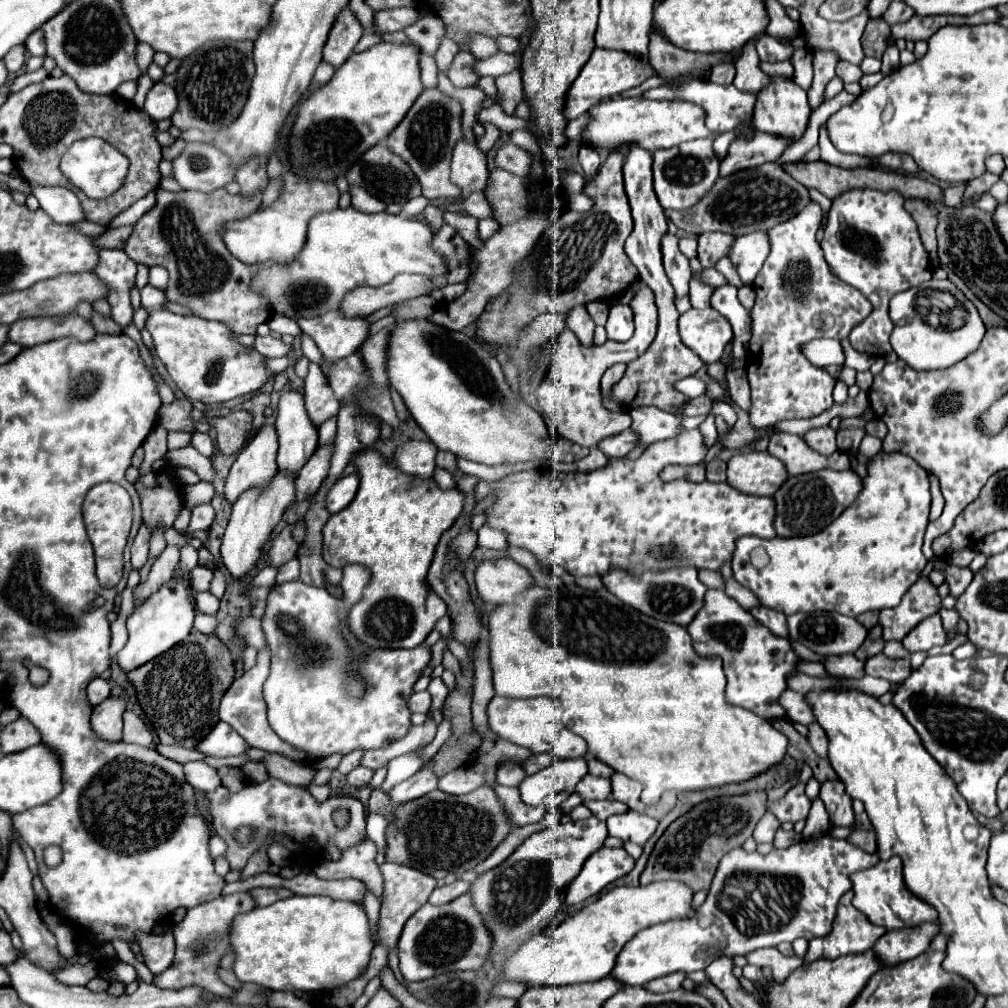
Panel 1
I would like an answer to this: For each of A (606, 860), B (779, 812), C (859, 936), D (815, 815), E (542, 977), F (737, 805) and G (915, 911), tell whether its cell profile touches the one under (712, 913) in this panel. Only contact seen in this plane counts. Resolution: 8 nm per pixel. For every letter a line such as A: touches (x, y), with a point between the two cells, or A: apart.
A: apart
B: apart
C: touches (834, 918)
D: touches (814, 836)
E: touches (645, 928)
F: touches (719, 863)
G: touches (860, 870)

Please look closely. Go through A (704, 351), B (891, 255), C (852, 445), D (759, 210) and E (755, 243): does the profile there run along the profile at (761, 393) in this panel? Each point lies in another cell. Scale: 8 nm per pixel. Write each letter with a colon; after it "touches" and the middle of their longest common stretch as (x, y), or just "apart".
A: apart
B: touches (847, 284)
C: apart
D: touches (791, 217)
E: touches (766, 258)

